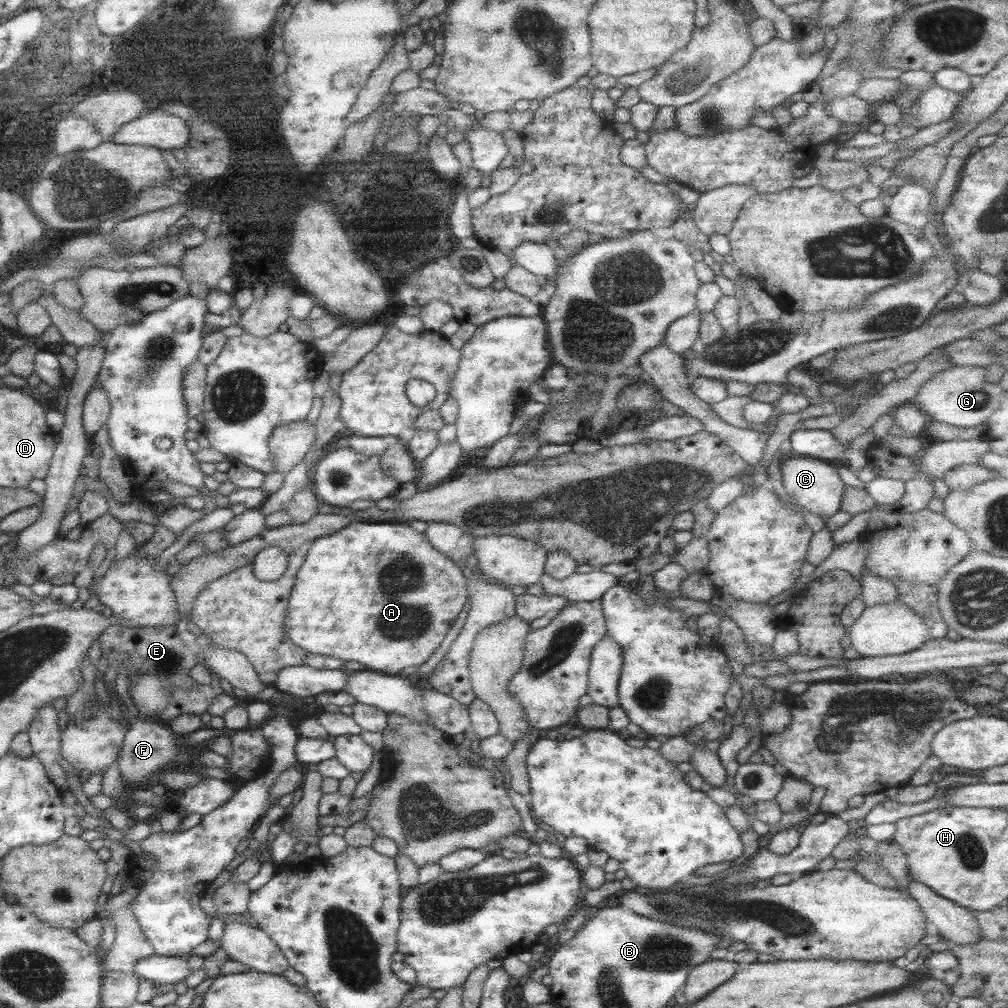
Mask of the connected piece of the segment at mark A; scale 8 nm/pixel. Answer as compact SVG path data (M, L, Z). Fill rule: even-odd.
M353 522L339 532L311 541L288 596L284 635L306 653L357 662L365 670L385 675L406 674L438 648L461 612L466 596L462 570L435 551L423 533L414 531L407 523Z

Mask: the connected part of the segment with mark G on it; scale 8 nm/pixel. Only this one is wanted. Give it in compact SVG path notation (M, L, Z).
M949 366L935 373L924 382L912 400L927 419L957 426L957 428L973 428L984 425L987 418L994 414L1005 393L998 383L989 383L983 379L984 370L981 366Z

